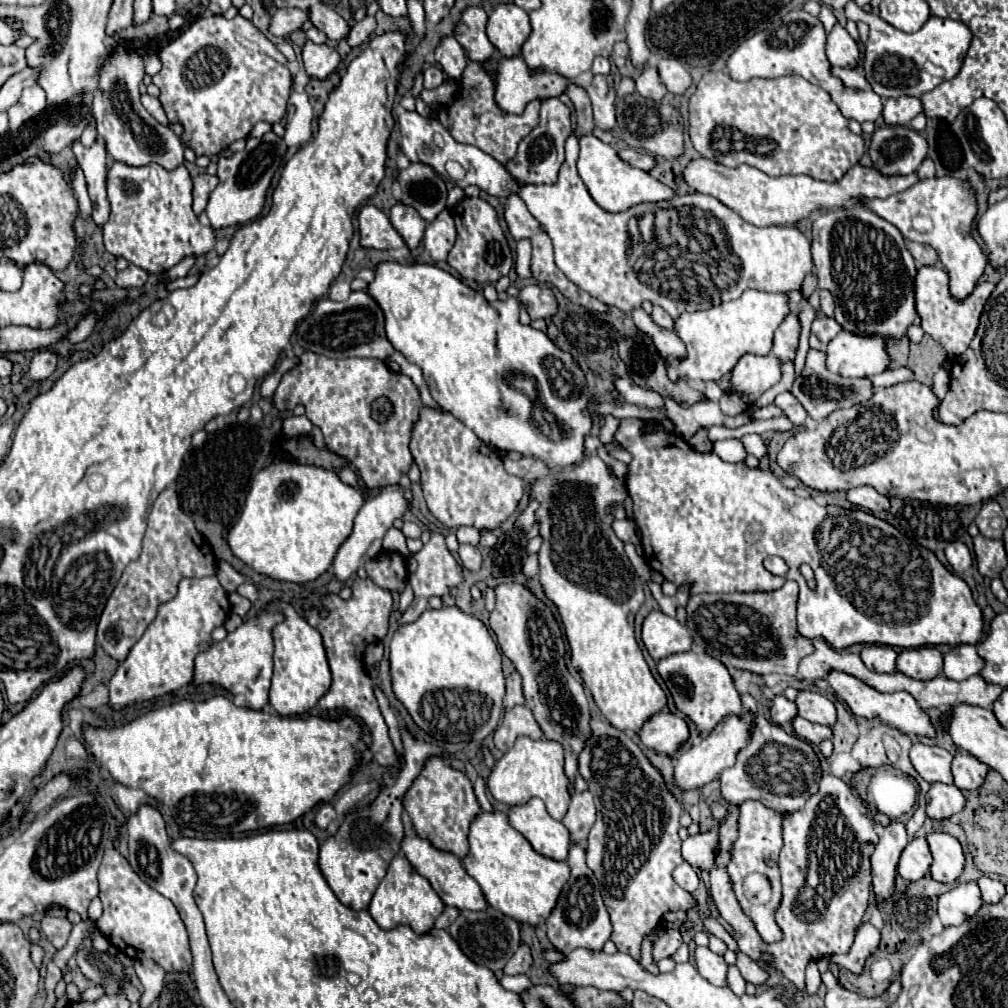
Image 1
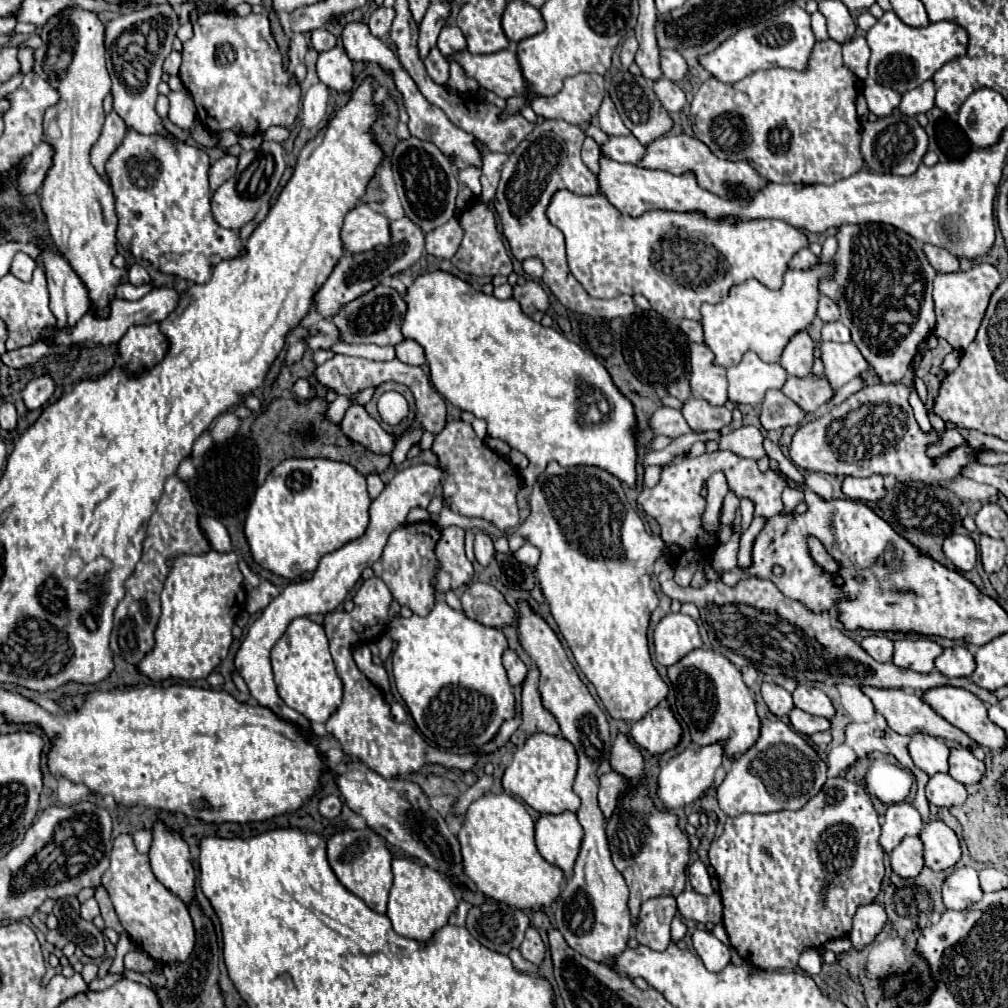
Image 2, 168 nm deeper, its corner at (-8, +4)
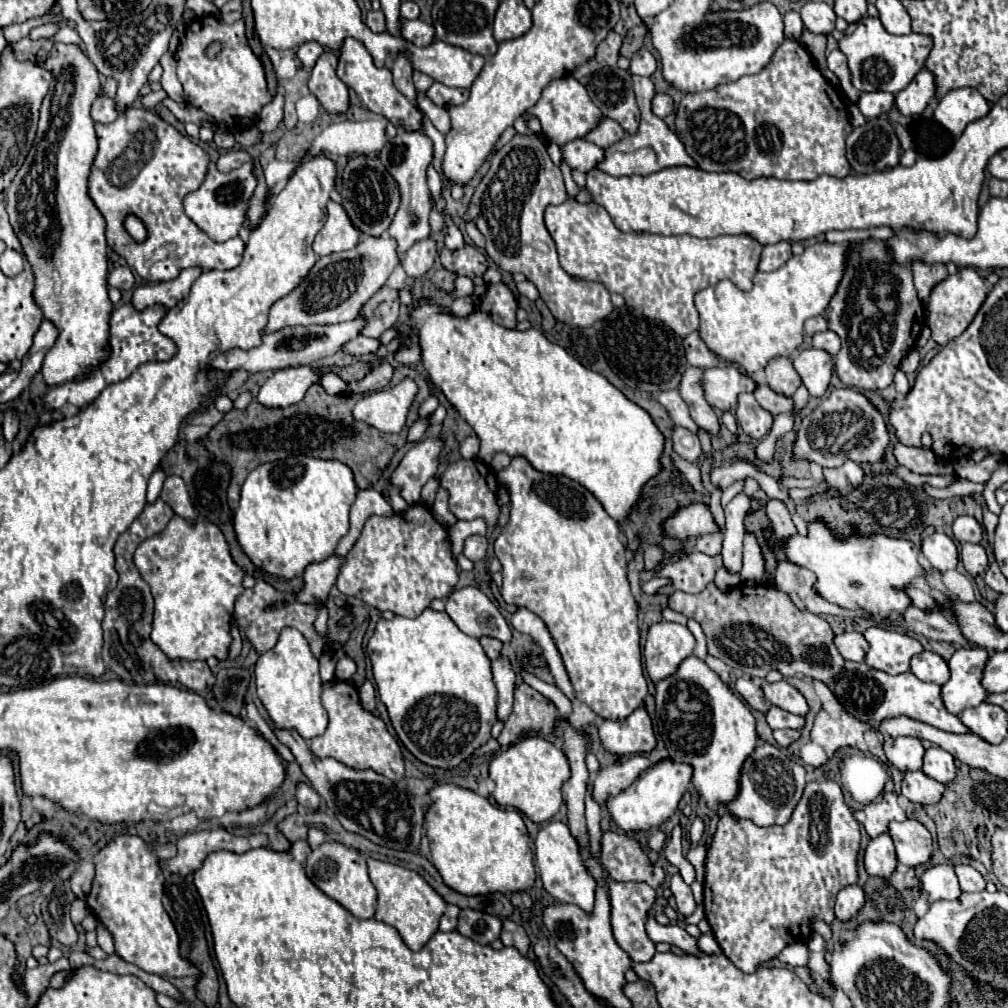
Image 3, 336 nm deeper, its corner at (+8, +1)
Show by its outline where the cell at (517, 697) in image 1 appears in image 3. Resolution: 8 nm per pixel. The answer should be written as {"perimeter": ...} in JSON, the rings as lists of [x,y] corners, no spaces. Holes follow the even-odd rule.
{"perimeter":[[[480,638],[480,644],[482,644],[482,648],[484,648],[484,652],[486,652],[486,656],[488,656],[490,660],[500,658],[500,650],[502,650],[502,642],[500,642],[500,640]]]}

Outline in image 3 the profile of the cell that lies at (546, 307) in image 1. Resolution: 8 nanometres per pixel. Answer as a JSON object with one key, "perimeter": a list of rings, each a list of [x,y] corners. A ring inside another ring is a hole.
{"perimeter":[[[498,282],[498,286],[496,284],[488,286],[488,294],[480,302],[478,308],[490,312],[494,322],[498,322],[504,328],[514,328],[516,326],[516,310],[520,306],[518,306],[518,300],[512,294],[512,290],[508,286],[504,286],[502,282]]]}

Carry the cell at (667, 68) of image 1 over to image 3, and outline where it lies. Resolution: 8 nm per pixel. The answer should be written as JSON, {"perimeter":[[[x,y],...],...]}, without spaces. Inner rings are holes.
{"perimeter":[[[638,50],[632,58],[630,58],[630,72],[632,74],[638,74],[638,76],[652,76],[658,68],[658,62],[656,58],[646,50]]]}

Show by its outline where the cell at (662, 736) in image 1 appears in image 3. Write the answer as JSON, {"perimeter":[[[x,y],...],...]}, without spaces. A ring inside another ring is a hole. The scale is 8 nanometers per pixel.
{"perimeter":[[[646,708],[634,710],[626,720],[606,720],[598,728],[604,748],[612,754],[648,754],[656,746],[652,720]]]}

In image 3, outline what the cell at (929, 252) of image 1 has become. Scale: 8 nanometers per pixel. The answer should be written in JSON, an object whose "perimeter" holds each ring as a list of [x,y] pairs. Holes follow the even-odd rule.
{"perimeter":[[[914,262],[912,264],[912,272],[914,272],[914,282],[916,282],[916,290],[920,294],[920,300],[926,304],[928,302],[928,294],[930,290],[948,276],[948,270],[944,264],[924,264],[924,262]]]}

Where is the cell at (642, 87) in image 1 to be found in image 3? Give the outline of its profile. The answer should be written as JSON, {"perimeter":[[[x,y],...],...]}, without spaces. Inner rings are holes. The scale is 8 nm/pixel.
{"perimeter":[[[656,94],[654,100],[652,100],[652,112],[658,116],[658,118],[666,118],[674,108],[674,102],[668,94]]]}

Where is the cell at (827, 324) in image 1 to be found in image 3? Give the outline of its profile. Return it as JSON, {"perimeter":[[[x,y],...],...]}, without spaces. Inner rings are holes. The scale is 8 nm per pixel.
{"perimeter":[[[832,330],[818,332],[818,334],[812,336],[812,346],[822,348],[822,350],[826,350],[826,352],[830,352],[834,356],[840,350],[840,338]]]}

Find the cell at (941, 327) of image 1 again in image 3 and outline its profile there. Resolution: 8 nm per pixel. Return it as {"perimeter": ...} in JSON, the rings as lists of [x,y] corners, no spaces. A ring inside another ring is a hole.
{"perimeter":[[[970,266],[958,268],[956,274],[936,284],[928,300],[928,326],[932,330],[932,340],[940,346],[946,346],[950,340],[958,338],[976,316],[976,310],[982,306],[986,294],[988,294],[988,286],[980,278],[980,274]]]}

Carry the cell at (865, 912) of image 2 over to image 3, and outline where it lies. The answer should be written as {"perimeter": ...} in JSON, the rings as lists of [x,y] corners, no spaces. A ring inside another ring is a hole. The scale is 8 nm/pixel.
{"perimeter":[[[848,886],[844,890],[840,890],[838,898],[836,898],[836,918],[846,922],[854,916],[858,916],[858,912],[864,908],[864,892],[860,886]]]}

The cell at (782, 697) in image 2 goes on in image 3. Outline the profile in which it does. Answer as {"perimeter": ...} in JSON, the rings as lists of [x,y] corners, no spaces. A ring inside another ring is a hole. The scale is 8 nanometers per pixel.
{"perimeter":[[[740,676],[740,678],[736,680],[736,690],[738,690],[738,694],[740,694],[754,710],[758,710],[758,712],[762,712],[762,714],[766,714],[766,712],[770,710],[770,702],[764,698],[762,688],[760,688],[752,678]]]}

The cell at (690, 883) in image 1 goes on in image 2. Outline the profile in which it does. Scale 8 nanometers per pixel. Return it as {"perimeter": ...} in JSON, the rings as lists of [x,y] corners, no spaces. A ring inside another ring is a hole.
{"perimeter":[[[694,861],[690,867],[688,867],[688,879],[690,879],[690,885],[696,893],[700,895],[712,895],[714,889],[710,885],[710,875],[708,875],[708,869],[702,861]]]}

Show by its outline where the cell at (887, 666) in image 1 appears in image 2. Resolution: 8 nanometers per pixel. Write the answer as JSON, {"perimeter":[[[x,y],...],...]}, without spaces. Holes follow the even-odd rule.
{"perimeter":[[[868,635],[860,641],[862,649],[874,657],[876,661],[892,661],[892,653],[894,653],[894,645],[886,635]]]}

